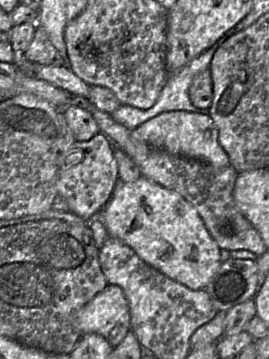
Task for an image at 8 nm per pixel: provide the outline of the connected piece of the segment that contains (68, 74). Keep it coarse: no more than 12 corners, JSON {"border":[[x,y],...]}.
{"border":[[34,66],[34,76],[78,96],[91,85],[69,66]]}

